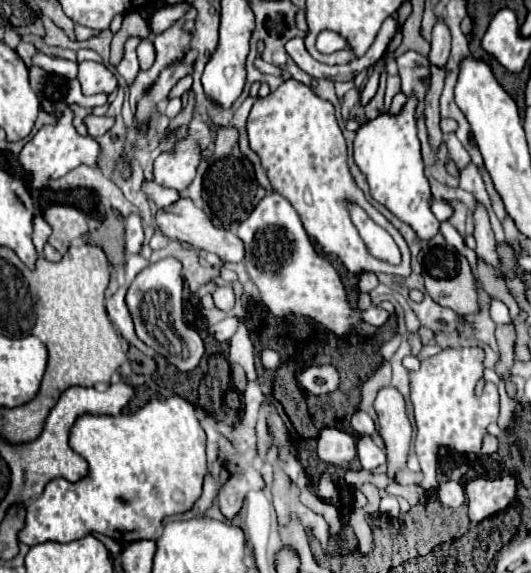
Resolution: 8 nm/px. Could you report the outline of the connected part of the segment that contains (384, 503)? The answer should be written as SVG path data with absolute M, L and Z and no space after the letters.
M390 495L381 498L379 509L382 514L389 517L400 515L399 503L396 498Z

